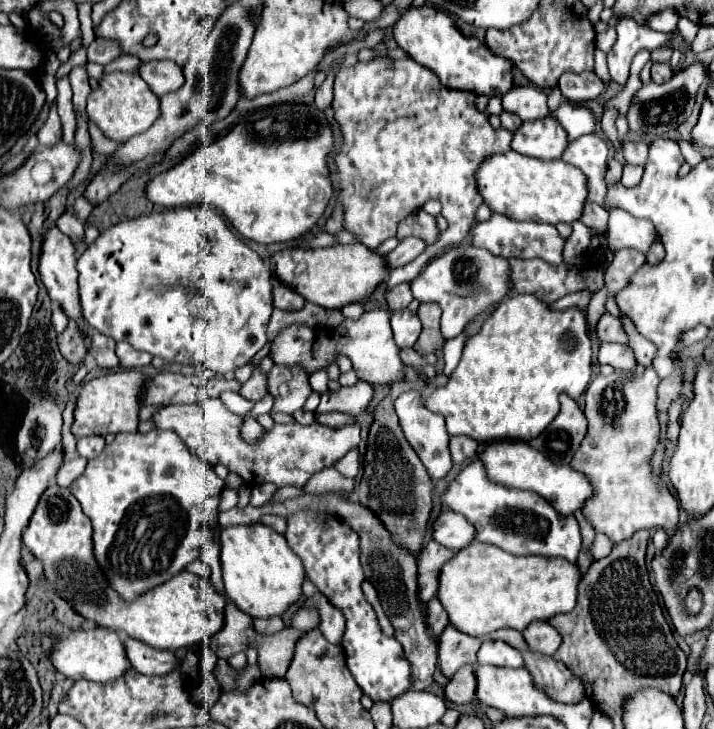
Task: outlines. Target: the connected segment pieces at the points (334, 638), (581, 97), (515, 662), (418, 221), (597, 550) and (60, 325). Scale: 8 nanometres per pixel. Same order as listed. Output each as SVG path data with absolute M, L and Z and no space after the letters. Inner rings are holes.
M316 595L312 599L306 599L304 607L316 607L318 609L320 619L322 619L318 629L328 639L328 643L340 645L342 635L344 635L344 615L324 595Z
M568 71L558 79L556 87L560 89L564 99L574 103L584 103L596 99L606 85L600 81L600 77L594 71L582 71L582 73Z
M484 641L478 651L478 663L494 667L522 667L524 659L518 649L512 649L504 641Z
M418 209L414 213L410 213L398 227L396 237L404 239L404 237L420 237L426 243L434 243L438 237L438 229L436 229L436 221L432 215L428 215L424 209Z
M598 533L598 535L596 535L596 541L594 541L594 547L592 547L594 559L600 559L600 557L610 555L612 547L614 547L614 543L612 543L604 533Z
M54 305L54 311L52 311L52 327L54 327L58 333L62 333L62 331L66 329L68 321L70 321L70 319L68 319L68 315L64 315L62 307Z

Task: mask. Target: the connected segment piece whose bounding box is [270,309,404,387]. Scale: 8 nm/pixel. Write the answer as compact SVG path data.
M372 309L356 321L346 319L336 329L312 329L306 325L290 325L280 331L270 353L276 365L300 365L308 373L326 369L330 363L334 363L334 357L342 353L352 359L352 365L362 381L386 387L396 379L400 379L404 369L404 363L398 357L400 349L396 347L390 329L390 313L384 309Z

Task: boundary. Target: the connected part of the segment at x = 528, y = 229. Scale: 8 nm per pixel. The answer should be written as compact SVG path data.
M493 212L490 219L477 223L472 229L472 245L484 247L494 255L500 257L520 257L520 259L534 259L540 257L546 263L558 265L562 263L562 249L564 249L564 239L558 235L556 227L546 225L546 223L528 223L528 221L512 221L504 215Z

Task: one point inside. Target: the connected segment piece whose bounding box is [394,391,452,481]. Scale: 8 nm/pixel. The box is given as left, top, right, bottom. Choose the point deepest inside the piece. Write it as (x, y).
(426, 431)

